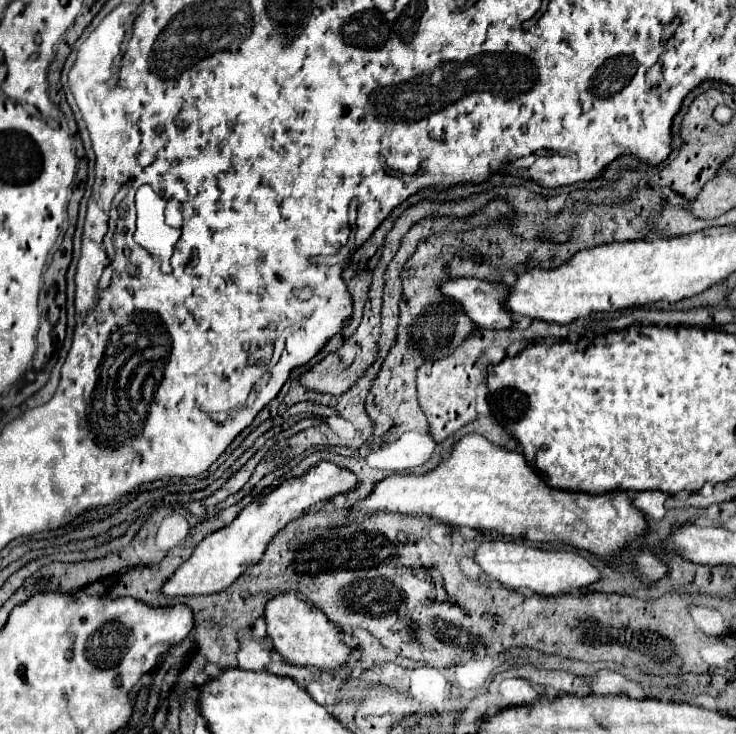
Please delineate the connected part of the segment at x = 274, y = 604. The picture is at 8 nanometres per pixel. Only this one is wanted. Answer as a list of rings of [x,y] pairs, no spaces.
[[[283,593],[273,597],[265,607],[263,619],[267,623],[267,635],[271,637],[275,651],[293,665],[299,667],[311,665],[321,671],[331,671],[339,663],[345,663],[349,659],[351,647],[343,643],[337,625],[333,625],[323,615],[323,611],[319,611],[305,599],[299,599],[297,593]]]

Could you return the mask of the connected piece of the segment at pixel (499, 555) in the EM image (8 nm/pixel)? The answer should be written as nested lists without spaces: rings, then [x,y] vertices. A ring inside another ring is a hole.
[[[483,541],[475,551],[475,563],[491,581],[499,581],[509,589],[531,589],[543,597],[559,597],[569,591],[587,587],[601,579],[599,567],[577,551],[543,551],[513,541]]]

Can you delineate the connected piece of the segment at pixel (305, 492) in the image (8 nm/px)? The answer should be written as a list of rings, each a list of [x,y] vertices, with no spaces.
[[[321,461],[315,467],[311,467],[305,475],[281,483],[273,491],[265,493],[259,501],[249,503],[231,525],[207,535],[195,547],[195,551],[187,559],[187,563],[183,563],[173,573],[173,577],[167,579],[167,583],[163,583],[161,593],[165,597],[173,599],[173,597],[211,595],[211,593],[225,591],[245,569],[249,569],[253,563],[257,563],[261,559],[261,555],[263,555],[265,547],[269,545],[269,541],[273,539],[273,535],[277,531],[281,531],[289,521],[297,519],[305,509],[309,509],[317,501],[331,499],[339,493],[347,493],[355,485],[357,485],[357,477],[351,471],[339,467],[331,461]]]

